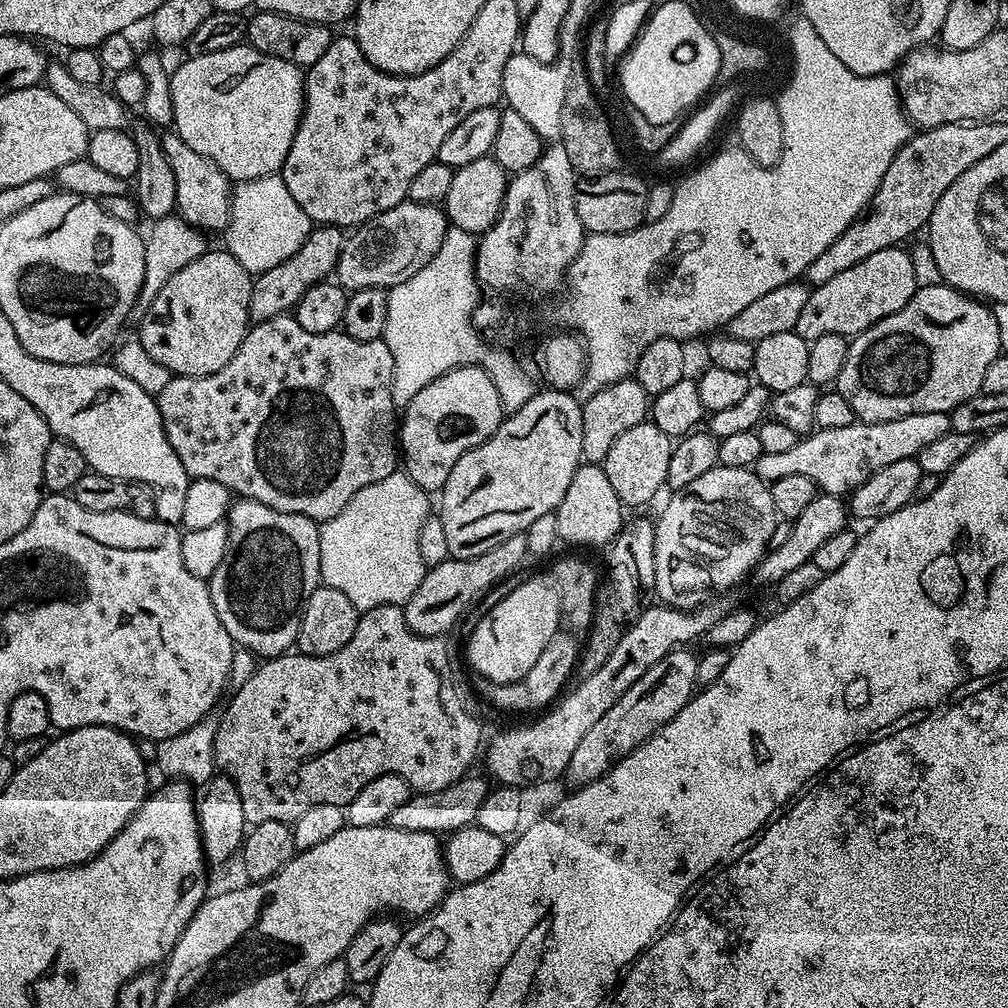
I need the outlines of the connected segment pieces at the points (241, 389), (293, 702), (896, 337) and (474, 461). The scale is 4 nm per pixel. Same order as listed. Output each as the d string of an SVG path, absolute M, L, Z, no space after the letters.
M285 314L261 324L252 324L242 346L238 346L234 358L230 358L230 362L226 362L222 370L205 376L173 375L172 380L166 382L165 388L155 397L170 446L174 446L174 454L178 454L182 466L186 466L188 477L194 480L214 478L214 482L222 482L222 486L226 486L237 497L262 502L262 506L270 506L274 510L302 514L311 520L323 522L338 515L346 502L350 502L350 498L358 494L358 490L393 479L392 471L398 468L398 406L392 397L393 374L394 358L384 339L362 342L358 338L350 338L342 330L310 334L310 330L298 326L295 315Z
M398 604L374 606L369 612L360 613L360 621L354 630L350 642L342 646L342 650L334 650L334 654L325 656L305 656L303 654L285 654L265 659L254 670L250 678L235 689L236 693L228 704L228 709L218 717L216 737L214 738L215 767L223 775L229 776L238 790L238 798L242 798L242 814L249 825L262 822L282 822L292 824L310 806L338 804L347 806L366 786L366 782L374 782L382 774L398 774L398 778L406 778L413 793L446 790L463 776L469 775L472 763L476 760L476 751L480 748L480 716L476 713L478 697L471 683L467 684L456 673L452 665L452 652L448 649L447 639L439 636L419 636L406 626L404 609Z
M941 282L925 288L917 287L916 293L906 306L902 306L902 310L851 337L846 363L842 366L842 374L838 374L834 388L842 394L842 398L846 398L846 402L850 402L857 421L866 424L901 420L910 414L951 413L971 396L980 395L982 377L998 355L1001 355L1000 327L991 307Z
M537 390L522 410L505 415L486 442L474 446L474 450L466 450L454 462L450 478L446 478L438 493L438 515L446 530L451 559L473 560L494 550L506 538L527 532L530 522L542 518L542 514L555 512L562 498L566 498L566 490L582 463L582 404L572 395L568 390Z

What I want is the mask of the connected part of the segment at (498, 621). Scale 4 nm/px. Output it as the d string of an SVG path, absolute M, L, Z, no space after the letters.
M547 579L543 580L528 580L525 584L517 586L513 592L508 592L476 625L472 628L472 633L468 636L468 664L477 673L475 674L481 680L489 680L492 684L509 684L510 682L518 682L526 674L530 674L530 666L534 666L534 662L538 662L538 657L541 656L542 650L546 647L546 642L550 641L550 638L554 637L554 632L559 629L560 620L560 593Z

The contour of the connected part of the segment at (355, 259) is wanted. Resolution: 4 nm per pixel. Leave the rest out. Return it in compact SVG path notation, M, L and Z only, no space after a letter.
M406 199L398 206L359 225L345 239L344 249L336 263L335 279L341 288L352 292L367 288L385 290L393 288L396 284L406 282L406 278L410 278L410 274L418 274L418 270L422 270L422 266L426 266L426 262L430 262L430 258L434 258L434 254L438 254L438 246L442 246L449 227L448 217L440 204L423 204Z

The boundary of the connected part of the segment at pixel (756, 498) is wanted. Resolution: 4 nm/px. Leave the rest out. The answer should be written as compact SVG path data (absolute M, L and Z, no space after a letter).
M723 466L706 470L706 474L694 478L690 486L677 488L671 495L660 517L654 520L654 596L659 603L670 608L696 608L751 577L752 569L768 551L770 536L778 521L774 498L770 498L768 484L759 480L752 468Z

